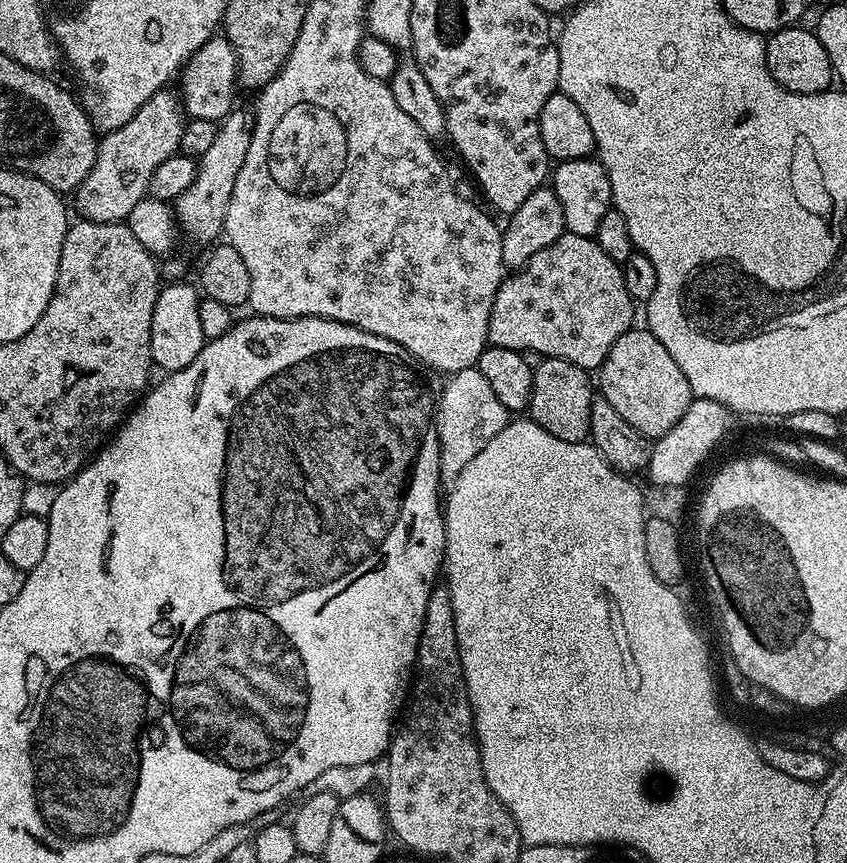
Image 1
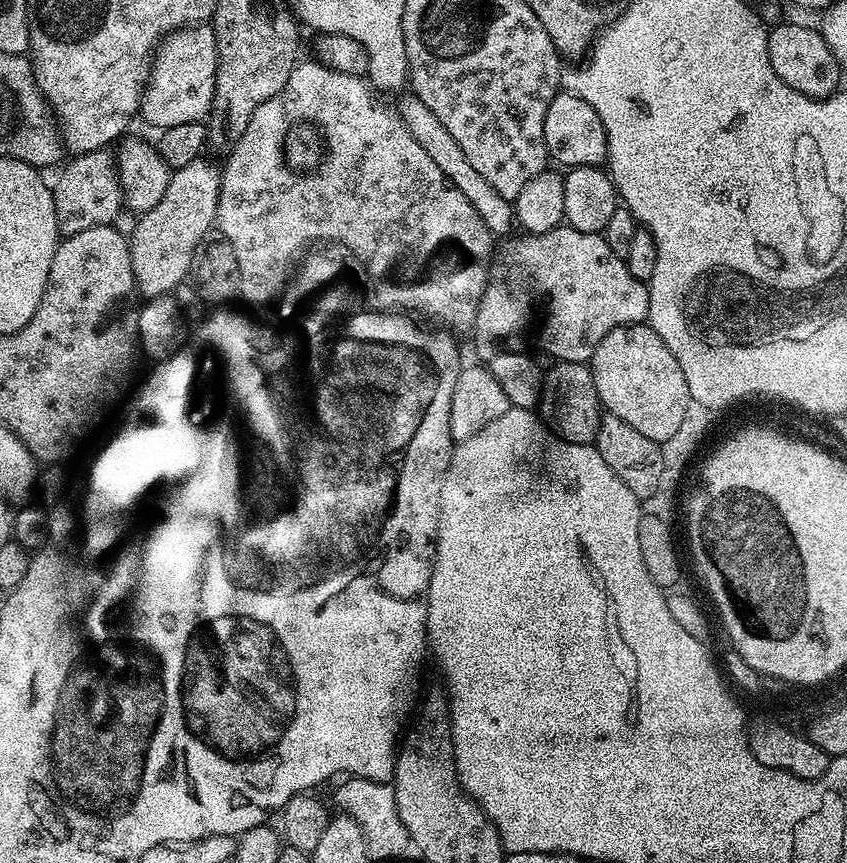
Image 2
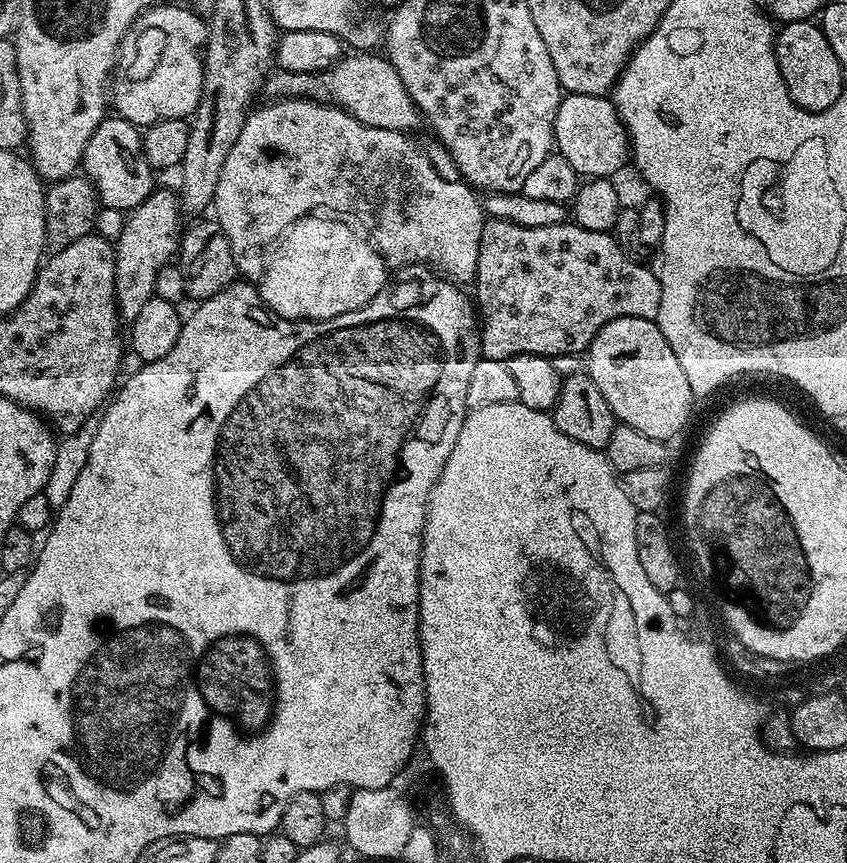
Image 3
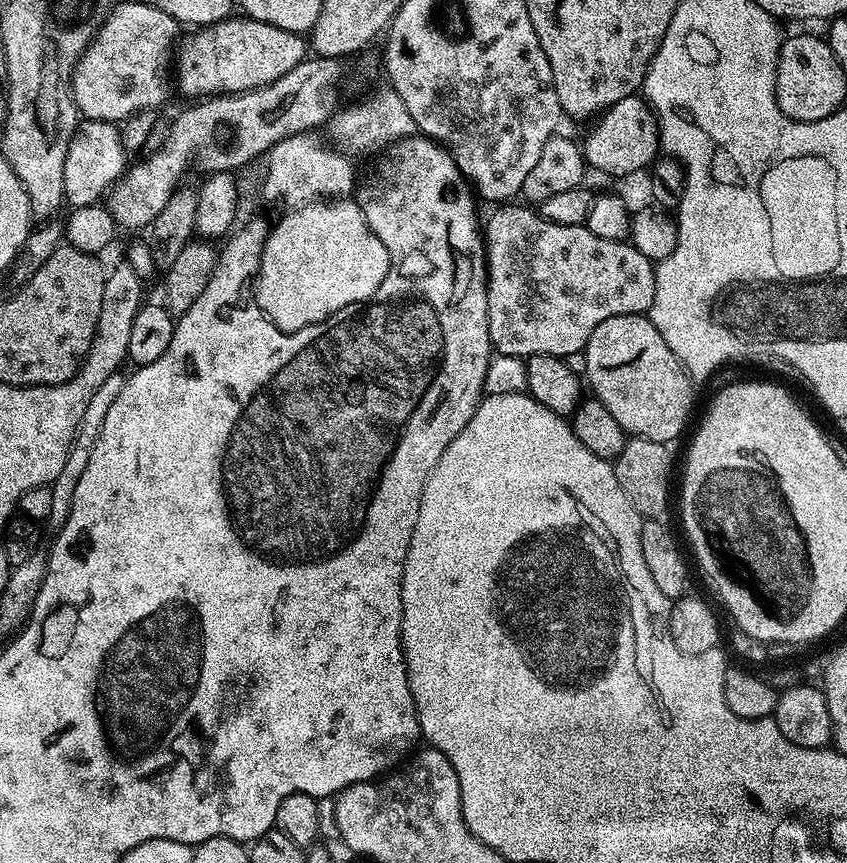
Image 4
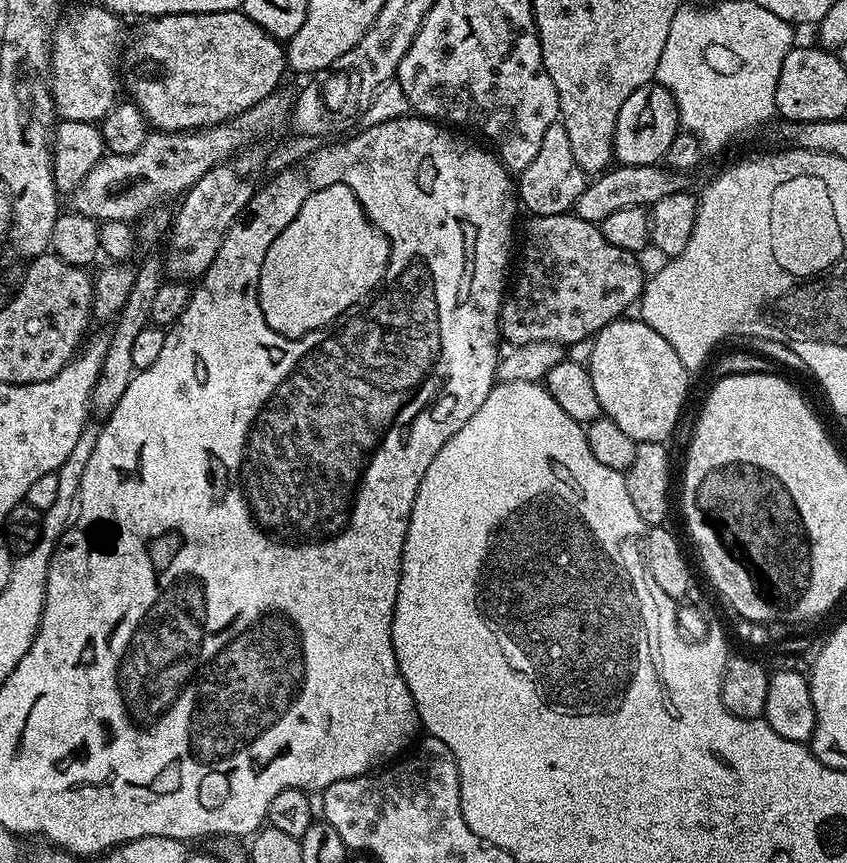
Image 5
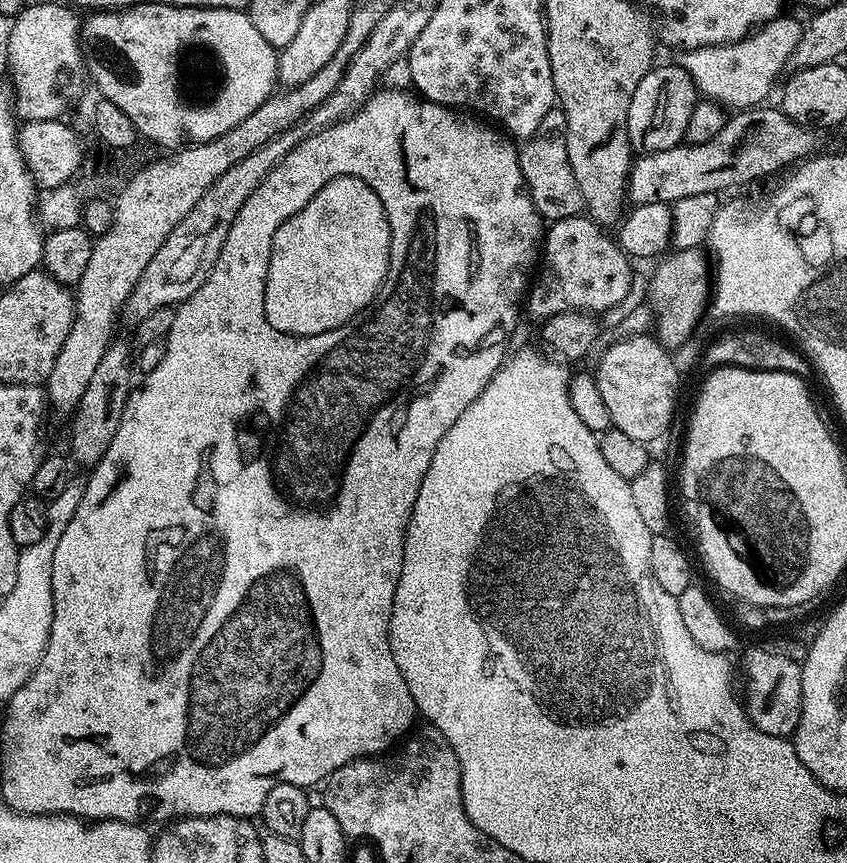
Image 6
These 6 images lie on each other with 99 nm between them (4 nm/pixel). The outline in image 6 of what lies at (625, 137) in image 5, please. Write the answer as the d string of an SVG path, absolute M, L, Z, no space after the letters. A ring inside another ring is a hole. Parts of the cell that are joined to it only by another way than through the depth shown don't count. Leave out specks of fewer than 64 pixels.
M676 63L664 64L661 68L660 65L652 67L642 82L638 82L634 98L630 98L628 140L632 144L633 153L670 150L675 144L681 143L697 99L696 87L682 66Z

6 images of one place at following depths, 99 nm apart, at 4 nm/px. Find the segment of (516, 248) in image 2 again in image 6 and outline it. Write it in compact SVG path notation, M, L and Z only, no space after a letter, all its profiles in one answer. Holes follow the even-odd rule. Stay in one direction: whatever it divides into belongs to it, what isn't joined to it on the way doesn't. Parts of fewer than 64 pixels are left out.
M581 214L551 221L542 236L542 251L538 257L538 267L535 269L536 281L531 281L526 292L526 312L536 319L536 322L549 320L551 316L575 312L596 312L603 314L626 296L634 275L633 261L627 256L619 243L607 236L605 229L587 215Z

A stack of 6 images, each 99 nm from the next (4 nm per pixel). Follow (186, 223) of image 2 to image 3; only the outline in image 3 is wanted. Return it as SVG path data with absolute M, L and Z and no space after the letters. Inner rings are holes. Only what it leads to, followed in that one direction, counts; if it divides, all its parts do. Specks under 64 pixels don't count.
M157 187L132 209L124 221L122 234L114 242L116 250L116 311L119 319L131 322L142 311L142 306L151 300L155 293L155 280L159 272L173 263L177 255L182 235L182 213L175 191Z

